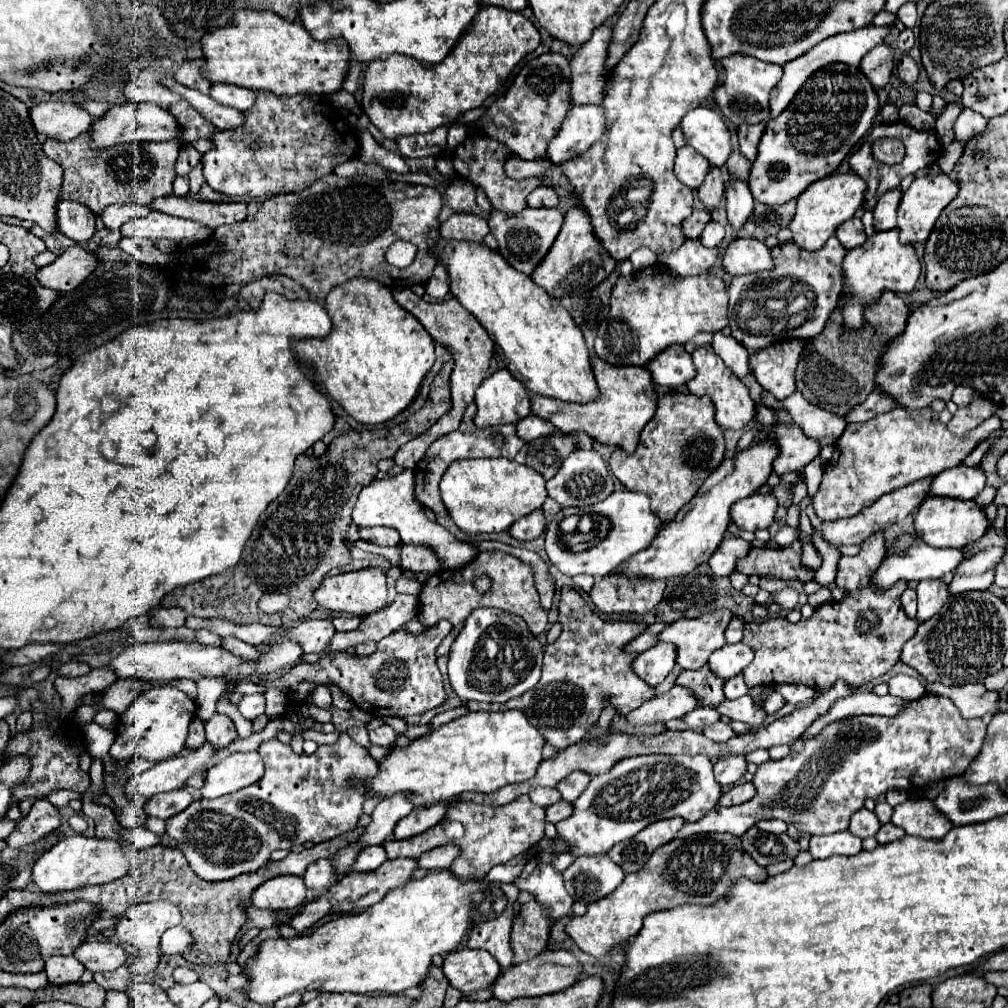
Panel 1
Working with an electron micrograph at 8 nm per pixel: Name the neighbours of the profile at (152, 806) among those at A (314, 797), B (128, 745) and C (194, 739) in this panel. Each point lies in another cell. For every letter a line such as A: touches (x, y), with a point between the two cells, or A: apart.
A: touches (179, 812)
B: apart
C: apart

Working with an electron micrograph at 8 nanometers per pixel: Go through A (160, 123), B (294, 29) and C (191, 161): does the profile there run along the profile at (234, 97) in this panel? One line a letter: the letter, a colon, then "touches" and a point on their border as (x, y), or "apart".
A: apart
B: touches (234, 84)
C: apart

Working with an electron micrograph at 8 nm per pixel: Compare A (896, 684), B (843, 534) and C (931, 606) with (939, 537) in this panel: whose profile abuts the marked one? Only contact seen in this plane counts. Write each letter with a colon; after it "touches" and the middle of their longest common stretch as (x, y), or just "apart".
A: apart
B: touches (918, 505)
C: apart

